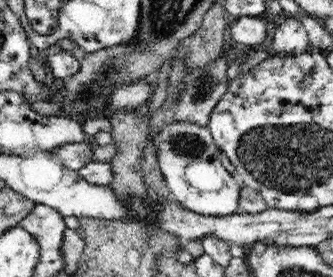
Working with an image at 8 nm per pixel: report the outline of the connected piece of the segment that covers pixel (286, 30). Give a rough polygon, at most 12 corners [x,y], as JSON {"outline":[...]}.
{"outline":[[281,19],[274,52],[302,54],[309,45],[300,20]]}

